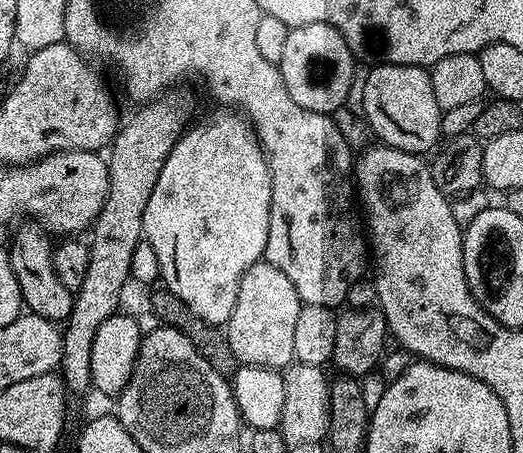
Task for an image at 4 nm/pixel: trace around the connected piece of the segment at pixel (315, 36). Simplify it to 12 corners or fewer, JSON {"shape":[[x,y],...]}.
{"shape":[[337,28],[288,29],[278,67],[298,106],[336,114],[358,60]]}

